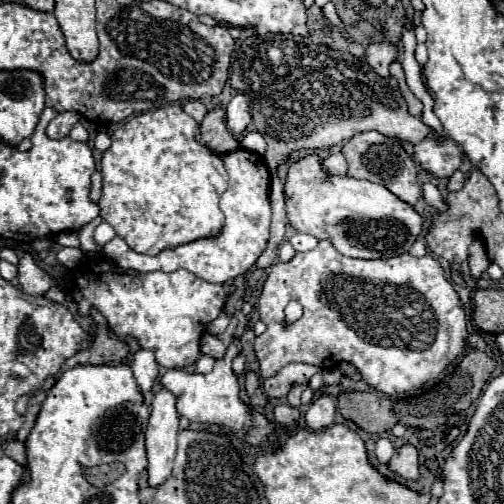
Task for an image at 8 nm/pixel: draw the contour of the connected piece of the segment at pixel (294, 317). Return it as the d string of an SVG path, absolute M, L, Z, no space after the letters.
M291 301L289 305L287 305L285 308L286 324L289 325L297 321L299 318L301 318L302 314L303 309L300 303L296 301Z

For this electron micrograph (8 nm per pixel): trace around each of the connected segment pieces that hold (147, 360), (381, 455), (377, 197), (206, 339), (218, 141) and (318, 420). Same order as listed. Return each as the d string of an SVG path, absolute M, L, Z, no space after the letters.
M138 350L134 356L132 356L132 362L130 362L130 368L134 372L134 378L140 386L140 390L144 394L148 394L160 374L160 368L156 364L156 358L150 350Z
M380 438L378 442L376 442L376 458L378 458L378 462L382 462L382 464L386 464L390 458L392 458L392 454L394 454L394 446L392 446L392 442L388 440L388 438Z
M308 152L288 168L284 194L288 222L298 232L328 240L344 256L392 258L408 252L422 232L422 218L410 204L396 198L382 184L326 174L316 152Z
M208 332L202 336L200 350L202 350L202 354L208 354L208 356L212 356L212 358L216 358L216 360L220 360L220 358L226 354L226 346L224 346L218 338L210 336Z
M217 105L200 123L200 142L218 155L224 155L240 147L238 140L230 134L224 122L224 116L224 110Z
M320 396L316 398L308 412L306 412L306 426L312 430L312 432L318 432L318 430L324 430L328 426L334 424L334 414L336 414L336 404L330 396Z

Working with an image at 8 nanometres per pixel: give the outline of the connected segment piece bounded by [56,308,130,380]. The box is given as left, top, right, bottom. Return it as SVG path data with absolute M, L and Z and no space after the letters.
M90 310L90 316L96 320L98 324L98 332L96 332L96 340L92 344L92 348L88 352L80 352L72 358L68 358L60 372L56 374L56 380L62 376L62 372L72 370L76 366L116 366L120 362L124 362L128 358L128 346L124 342L120 342L118 338L110 338L108 336L108 324L106 318L98 312L98 310Z

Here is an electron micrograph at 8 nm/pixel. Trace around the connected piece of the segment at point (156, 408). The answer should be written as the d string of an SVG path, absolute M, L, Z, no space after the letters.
M158 390L152 406L150 420L146 426L146 454L148 454L148 484L152 488L164 484L172 474L174 462L174 444L178 434L178 412L174 408L174 394L168 390Z

